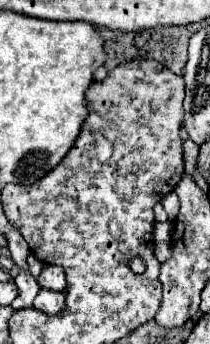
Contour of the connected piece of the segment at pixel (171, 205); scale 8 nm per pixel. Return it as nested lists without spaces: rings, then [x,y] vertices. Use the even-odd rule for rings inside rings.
[[[168,194],[168,196],[162,200],[162,206],[164,206],[164,210],[168,212],[168,218],[176,218],[178,208],[180,208],[178,196],[176,196],[176,194]]]

